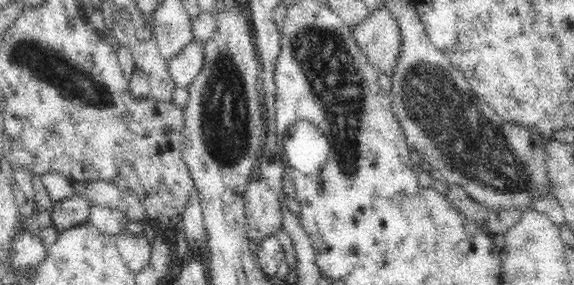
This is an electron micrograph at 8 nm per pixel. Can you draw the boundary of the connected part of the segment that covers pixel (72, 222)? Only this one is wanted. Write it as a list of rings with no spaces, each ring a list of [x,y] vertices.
[[[73,194],[59,203],[52,205],[52,227],[60,232],[90,221],[91,201],[87,198]]]

